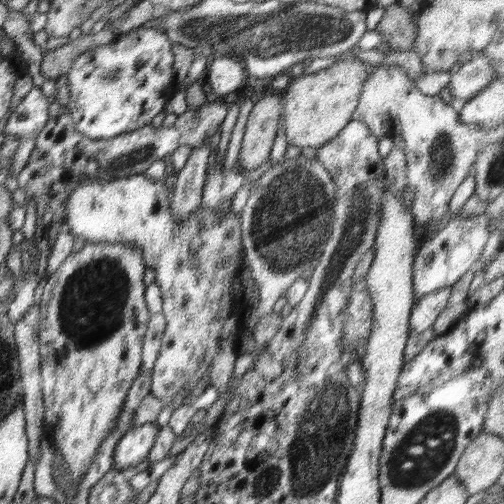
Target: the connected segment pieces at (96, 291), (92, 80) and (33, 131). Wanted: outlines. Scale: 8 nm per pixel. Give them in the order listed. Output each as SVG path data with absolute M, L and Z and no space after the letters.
M86 243L81 249L74 249L70 256L58 267L54 274L47 277L46 285L39 304L39 356L41 362L41 395L45 406L43 423L54 428L54 442L58 452L63 458L63 471L65 475L77 486L79 480L85 477L90 463L96 454L102 440L109 435L119 419L121 408L133 380L139 375L141 369L141 350L145 330L151 314L145 301L144 271L146 270L143 252L130 243Z
M136 27L136 30L132 30L132 32L128 31L128 33L117 35L116 39L108 42L108 44L103 44L102 46L97 46L96 48L82 52L82 54L80 54L80 56L78 56L78 58L72 63L70 70L66 73L68 88L70 89L70 102L68 102L67 105L67 112L72 118L72 123L74 125L73 129L86 135L89 139L106 140L118 136L119 134L130 133L146 125L151 125L155 116L166 108L166 102L168 102L168 99L170 99L170 95L174 90L174 55L173 52L170 51L170 44L171 42L168 40L166 33L161 29Z
M33 87L8 118L3 133L14 134L19 140L37 138L50 120L49 104L42 90Z

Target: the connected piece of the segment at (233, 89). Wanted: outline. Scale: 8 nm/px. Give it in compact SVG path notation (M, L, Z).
M217 57L209 61L210 69L206 76L207 83L212 88L212 92L221 96L227 96L229 99L239 93L242 93L246 78L245 67L233 57Z

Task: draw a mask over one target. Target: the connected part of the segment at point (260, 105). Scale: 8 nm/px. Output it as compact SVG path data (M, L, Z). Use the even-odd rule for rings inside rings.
M277 94L260 98L252 108L238 158L238 164L249 172L270 160L282 112L281 98Z

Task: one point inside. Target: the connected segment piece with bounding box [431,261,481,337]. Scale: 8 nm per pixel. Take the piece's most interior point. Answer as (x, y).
(456, 306)

